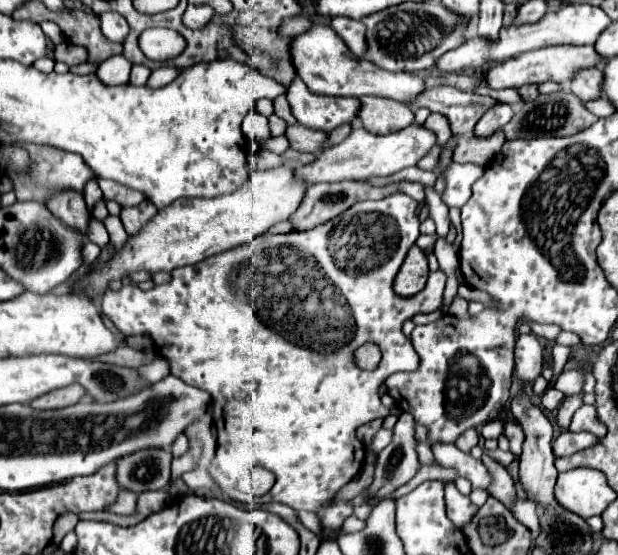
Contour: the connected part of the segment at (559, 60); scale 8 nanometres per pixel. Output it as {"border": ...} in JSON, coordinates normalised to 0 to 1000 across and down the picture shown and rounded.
{"border":[[[903,81],[903,85],[880,85],[867,92],[841,95],[803,121],[796,121],[783,135],[783,150],[796,160],[819,160],[819,157],[845,157],[854,150],[880,150],[880,146],[900,146],[900,150],[922,150],[929,139],[929,128],[961,121],[971,114],[974,103],[961,92],[958,81]]]}

